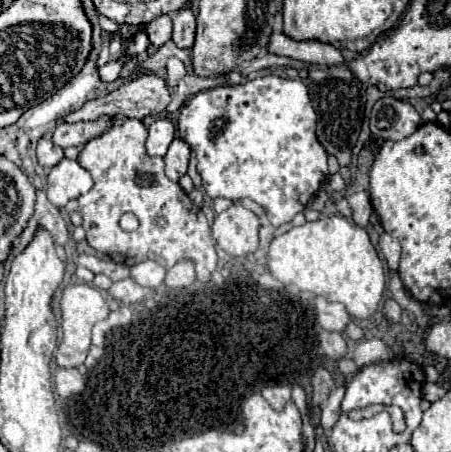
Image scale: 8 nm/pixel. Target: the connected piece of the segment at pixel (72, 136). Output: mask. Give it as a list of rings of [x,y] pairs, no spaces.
[[[105,116],[93,122],[77,122],[77,124],[59,122],[59,126],[53,132],[53,142],[61,148],[85,146],[91,138],[101,136],[109,126],[113,126],[113,122],[115,122],[113,116]]]

